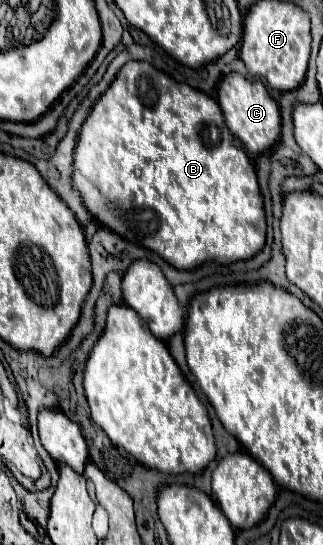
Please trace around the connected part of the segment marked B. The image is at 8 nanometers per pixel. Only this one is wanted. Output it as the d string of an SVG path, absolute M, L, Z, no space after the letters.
M127 62L121 72L115 76L113 84L101 94L97 104L91 108L89 116L85 118L85 124L81 126L81 132L77 136L77 146L75 146L75 164L73 164L73 188L79 192L87 212L95 222L101 226L109 228L111 232L117 232L123 240L129 240L137 246L149 248L155 254L159 254L163 260L167 260L171 266L179 270L191 270L203 262L219 262L219 264L229 264L237 260L247 260L253 258L263 246L265 246L265 212L263 212L263 200L259 194L259 184L255 176L255 168L245 156L243 148L239 146L237 138L229 132L223 120L223 112L211 96L205 92L199 92L187 84L175 82L171 76L165 72L157 70L149 62Z

